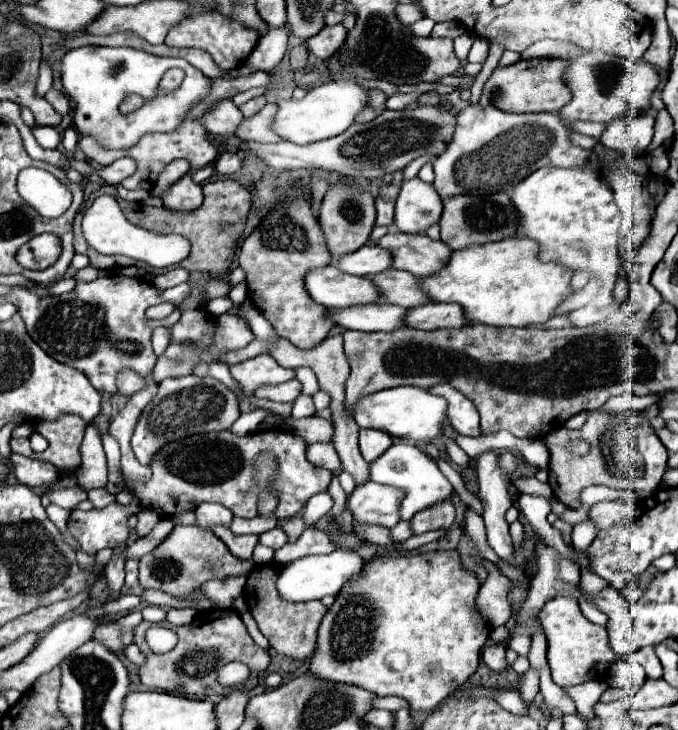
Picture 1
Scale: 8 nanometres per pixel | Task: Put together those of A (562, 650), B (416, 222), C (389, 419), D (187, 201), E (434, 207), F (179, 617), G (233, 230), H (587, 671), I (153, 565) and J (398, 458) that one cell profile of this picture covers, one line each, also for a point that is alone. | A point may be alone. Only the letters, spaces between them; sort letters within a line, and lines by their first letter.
A H
B E
C
D
F
G
I
J

